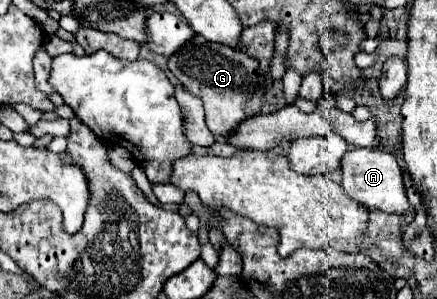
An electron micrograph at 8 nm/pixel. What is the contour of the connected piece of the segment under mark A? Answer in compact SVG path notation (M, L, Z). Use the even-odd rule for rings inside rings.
M349 148L341 160L341 172L341 186L353 200L361 202L365 208L397 214L405 224L411 224L415 220L415 208L407 200L401 168L393 154L383 152L381 148Z

